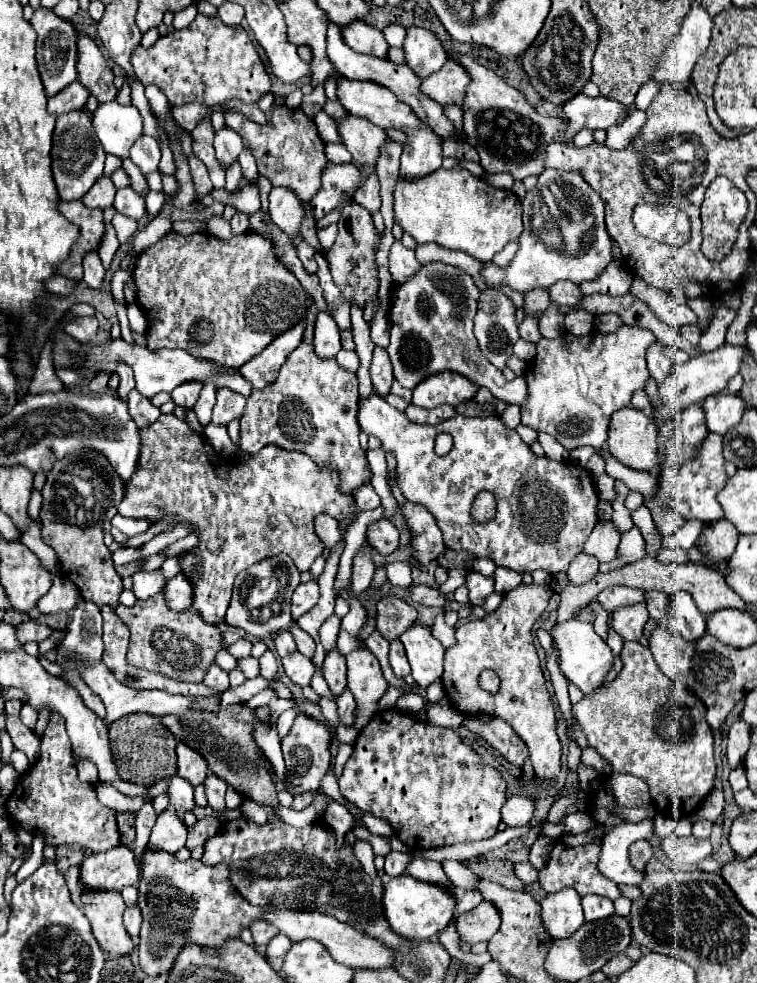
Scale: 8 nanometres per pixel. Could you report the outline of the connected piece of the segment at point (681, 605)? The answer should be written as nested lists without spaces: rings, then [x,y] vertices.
[[[680,592],[670,596],[670,600],[672,600],[672,608],[670,608],[672,632],[676,632],[678,636],[684,636],[684,640],[688,642],[700,640],[706,632],[706,618],[704,614],[700,614],[690,594]]]

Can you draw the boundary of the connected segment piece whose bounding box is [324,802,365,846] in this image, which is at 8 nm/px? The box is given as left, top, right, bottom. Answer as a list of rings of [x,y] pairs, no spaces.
[[[330,802],[326,812],[324,812],[324,822],[328,826],[332,826],[336,830],[336,836],[338,836],[338,846],[342,846],[344,842],[344,836],[348,834],[348,830],[352,830],[352,826],[364,826],[362,820],[356,820],[346,808],[342,808],[338,802]]]

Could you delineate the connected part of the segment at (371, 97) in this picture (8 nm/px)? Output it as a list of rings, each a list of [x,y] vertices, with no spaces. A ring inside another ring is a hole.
[[[342,78],[338,80],[336,96],[348,114],[366,118],[380,128],[426,128],[424,124],[420,124],[420,120],[416,120],[416,116],[412,116],[406,104],[400,104],[400,100],[392,96],[392,92],[380,88],[378,84],[360,80],[352,82]]]

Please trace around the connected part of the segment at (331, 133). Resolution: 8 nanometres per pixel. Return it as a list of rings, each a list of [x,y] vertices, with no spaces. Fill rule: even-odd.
[[[318,112],[316,116],[314,116],[314,124],[316,124],[316,128],[318,128],[318,132],[320,132],[320,138],[324,140],[324,142],[340,142],[340,136],[336,136],[336,122],[334,122],[334,118],[330,118],[326,112]]]

